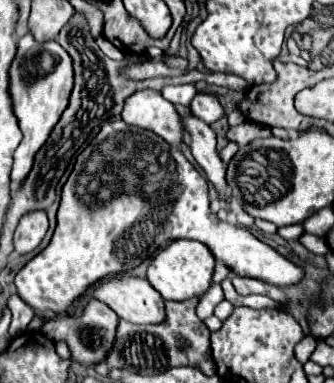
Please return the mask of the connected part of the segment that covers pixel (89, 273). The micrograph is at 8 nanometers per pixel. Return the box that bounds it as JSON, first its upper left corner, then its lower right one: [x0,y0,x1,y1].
[16,120,304,314]

